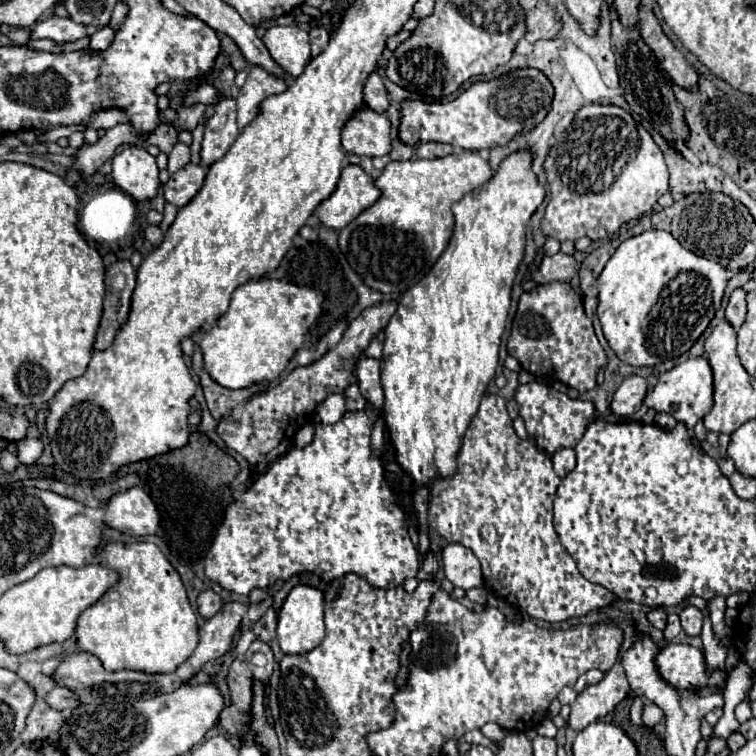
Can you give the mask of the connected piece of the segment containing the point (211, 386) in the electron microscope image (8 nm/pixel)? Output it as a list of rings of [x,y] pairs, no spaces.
[[[199,333],[193,335],[193,341],[195,341],[195,353],[191,357],[193,373],[197,373],[199,379],[201,379],[201,387],[203,387],[203,393],[205,393],[211,415],[215,417],[215,421],[221,421],[223,417],[227,417],[227,413],[231,413],[231,409],[235,409],[239,403],[243,403],[245,399],[255,395],[257,389],[255,387],[227,389],[227,387],[221,387],[219,383],[215,383],[203,367],[203,355],[201,355],[201,349],[197,347],[199,345]]]

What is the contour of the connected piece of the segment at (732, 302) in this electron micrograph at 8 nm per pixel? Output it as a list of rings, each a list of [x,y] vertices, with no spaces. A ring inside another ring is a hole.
[[[735,289],[733,295],[729,297],[729,303],[727,303],[727,309],[725,309],[725,319],[727,319],[727,323],[731,323],[731,327],[735,331],[739,331],[739,327],[745,321],[745,313],[747,313],[745,291],[743,289]]]

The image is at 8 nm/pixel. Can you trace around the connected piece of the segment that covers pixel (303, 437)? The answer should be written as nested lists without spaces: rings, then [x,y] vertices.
[[[307,423],[305,427],[299,429],[299,433],[295,435],[295,447],[303,449],[305,445],[309,445],[313,439],[313,423]]]

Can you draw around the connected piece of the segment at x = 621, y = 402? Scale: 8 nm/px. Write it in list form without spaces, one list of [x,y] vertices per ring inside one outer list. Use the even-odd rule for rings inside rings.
[[[639,375],[627,377],[615,391],[611,401],[611,411],[619,417],[631,417],[643,403],[647,393],[647,381]]]

